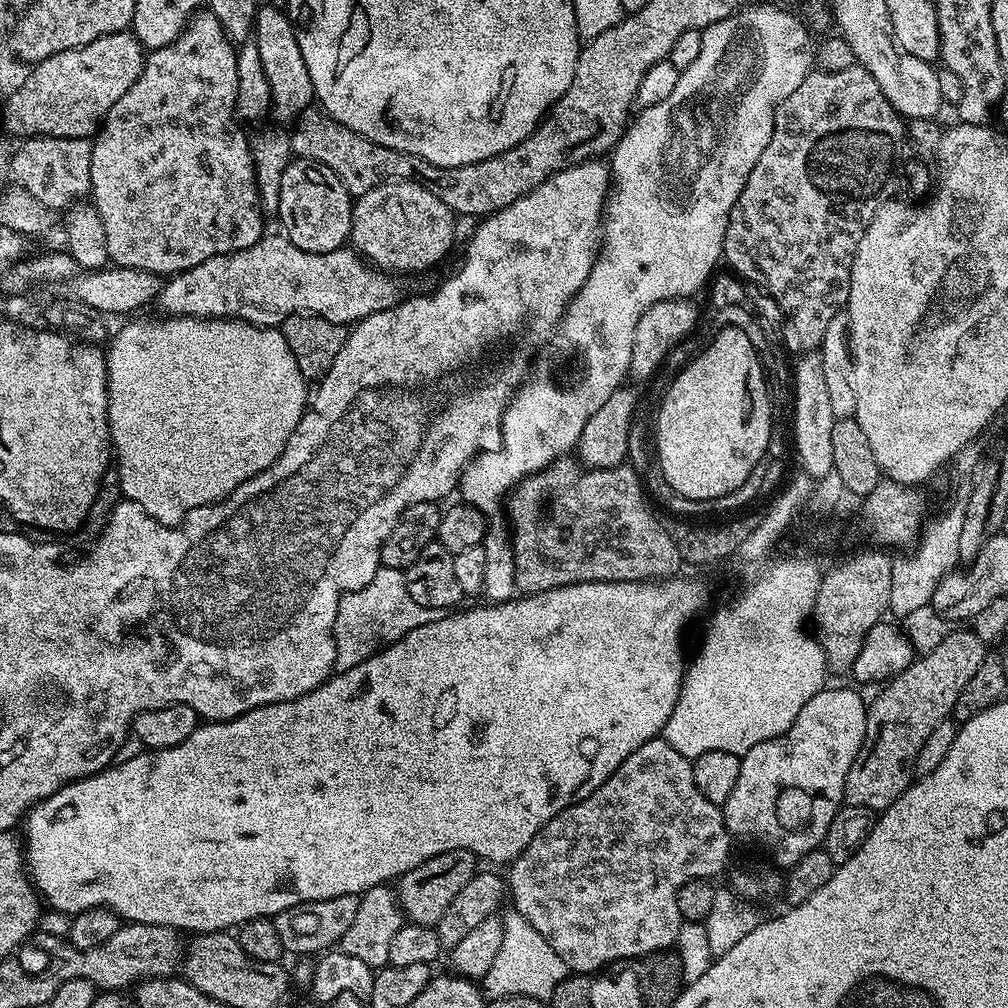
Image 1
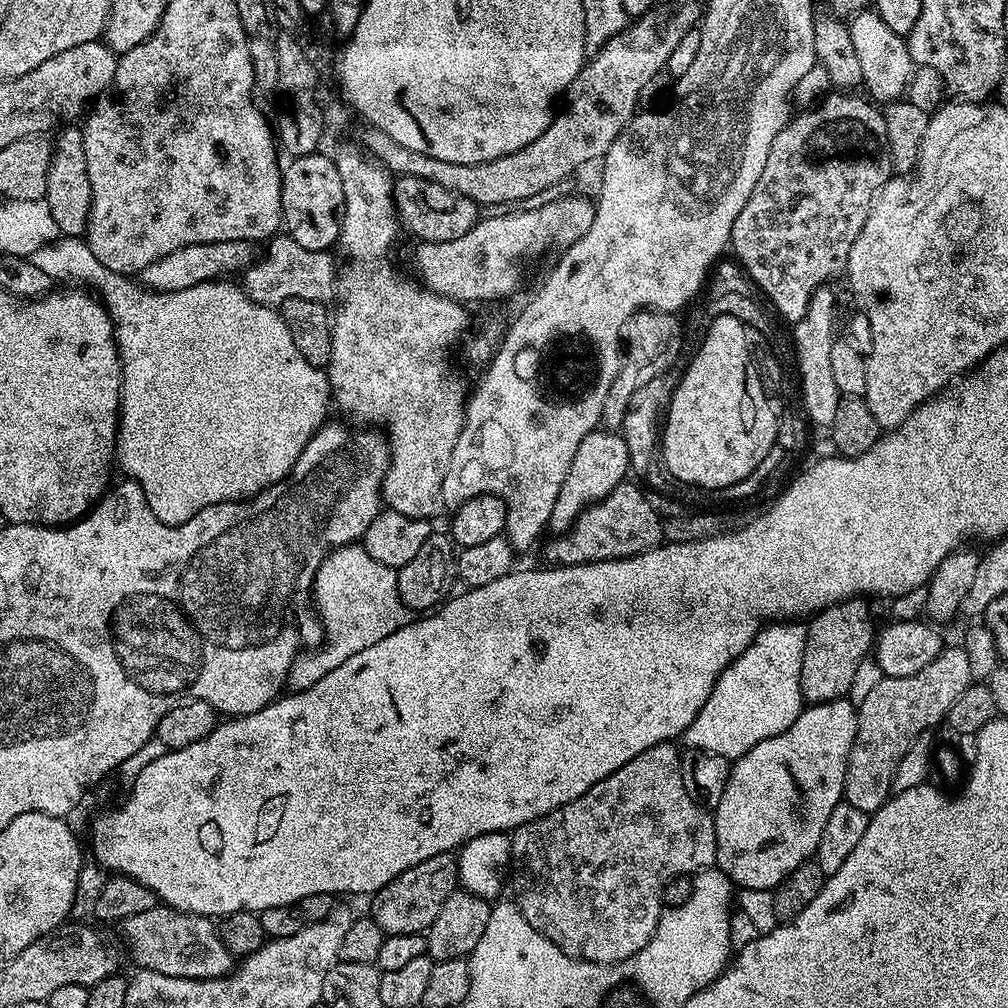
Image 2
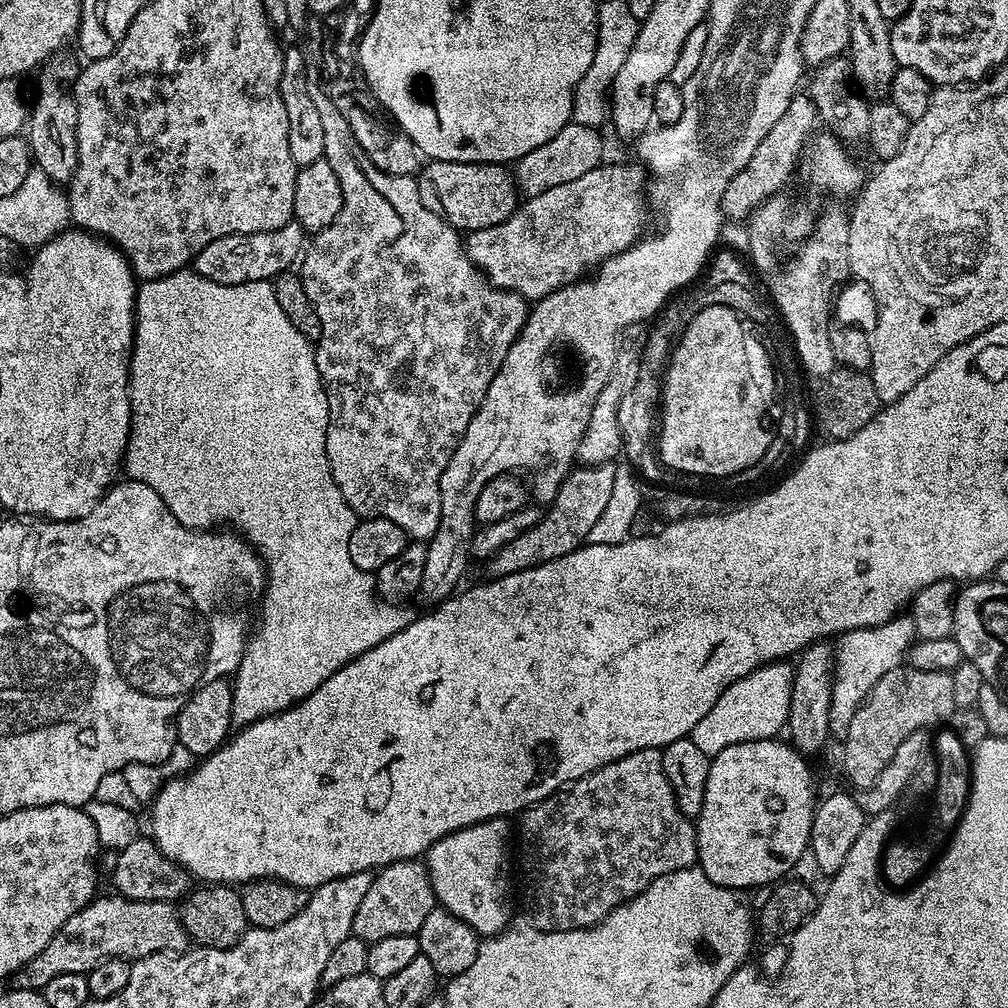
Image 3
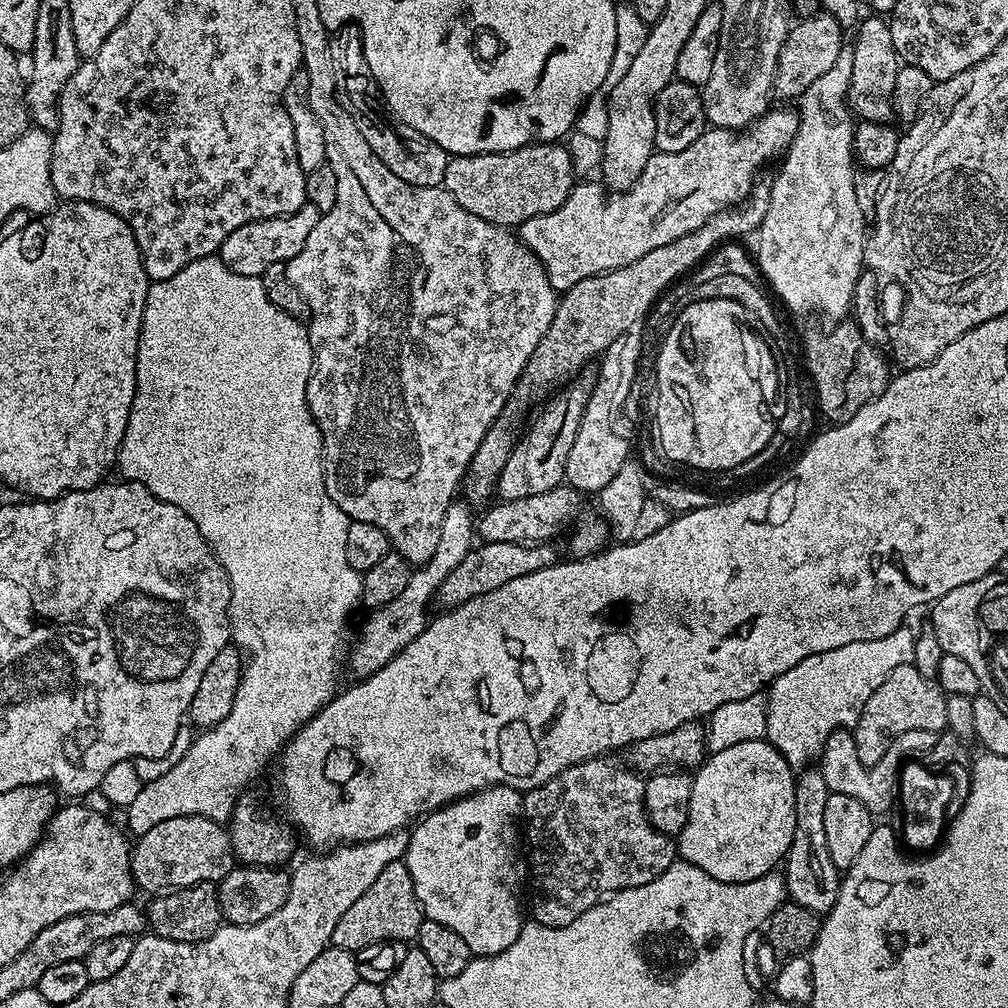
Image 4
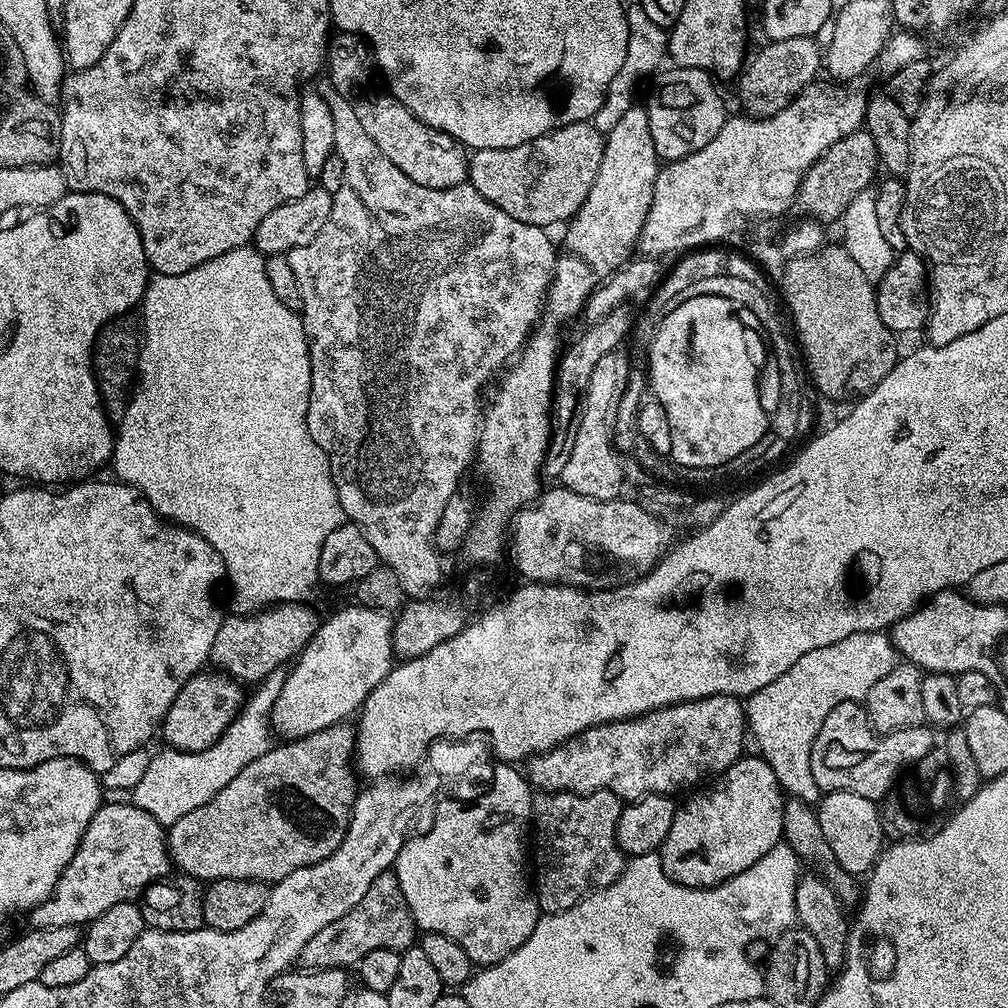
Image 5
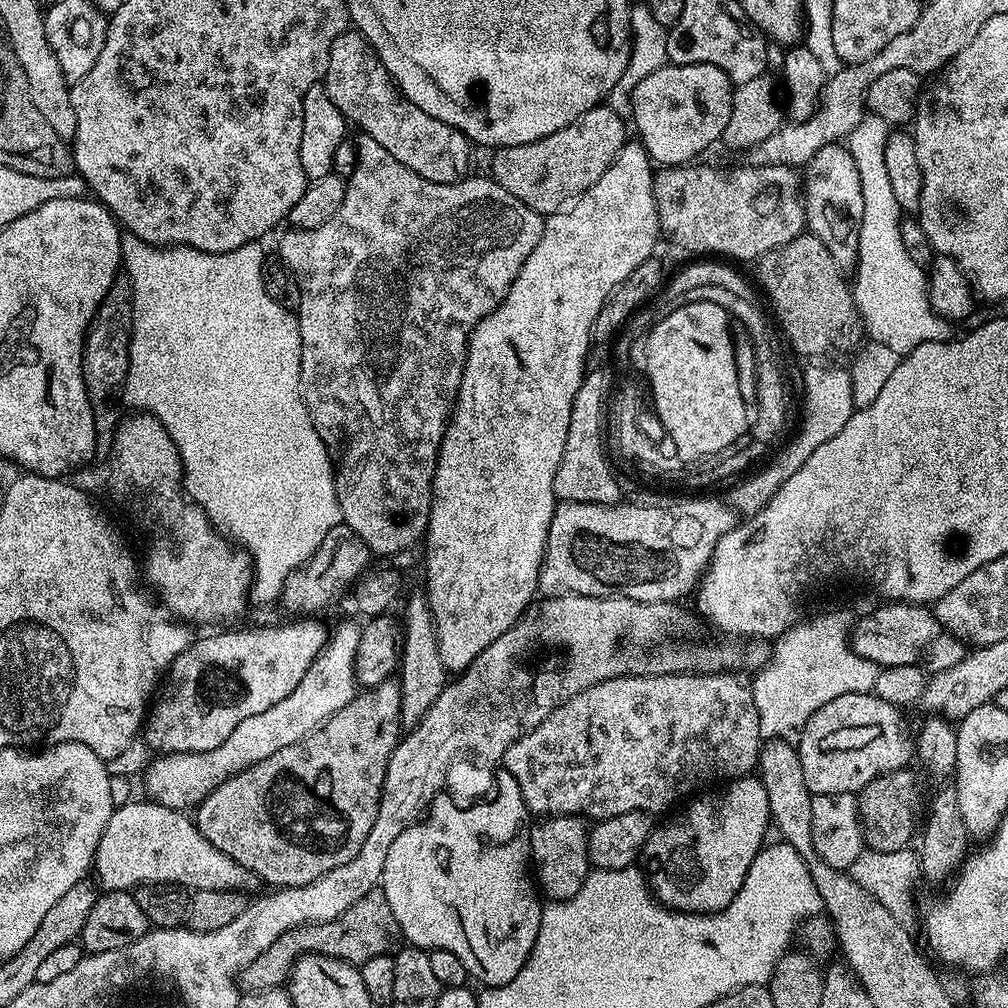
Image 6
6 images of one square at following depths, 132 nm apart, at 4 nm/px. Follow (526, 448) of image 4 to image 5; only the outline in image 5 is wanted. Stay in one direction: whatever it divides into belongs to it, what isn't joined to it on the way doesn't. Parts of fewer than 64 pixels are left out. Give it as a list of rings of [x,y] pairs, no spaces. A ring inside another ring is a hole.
[[[619,307],[606,314],[600,320],[589,323],[588,329],[572,345],[563,349],[556,368],[556,387],[552,400],[552,438],[548,442],[548,452],[544,456],[542,469],[545,477],[558,478],[562,470],[566,470],[566,462],[570,462],[570,450],[574,450],[574,438],[578,434],[578,426],[582,422],[582,410],[586,402],[586,390],[590,386],[590,378],[594,374],[594,366],[605,354],[617,351],[629,339],[634,323],[628,317],[628,308]]]

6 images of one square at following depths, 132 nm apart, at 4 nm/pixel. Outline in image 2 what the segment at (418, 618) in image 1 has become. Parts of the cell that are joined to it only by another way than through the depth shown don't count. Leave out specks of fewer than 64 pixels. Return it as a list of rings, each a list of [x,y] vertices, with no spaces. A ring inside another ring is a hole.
[[[359,543],[343,544],[341,548],[333,548],[325,555],[319,570],[316,571],[314,608],[318,613],[323,631],[326,633],[326,642],[321,643],[315,650],[309,651],[312,652],[309,656],[307,654],[297,656],[292,669],[288,671],[287,687],[291,691],[306,691],[310,686],[314,686],[314,682],[318,682],[318,678],[326,678],[330,670],[342,666],[346,658],[354,658],[354,654],[367,650],[369,646],[374,646],[374,642],[382,642],[386,634],[394,634],[394,630],[408,623],[410,609],[405,606],[398,594],[396,573],[397,569],[382,566],[382,562],[374,562],[374,558],[370,558],[370,554],[366,554],[366,550]]]

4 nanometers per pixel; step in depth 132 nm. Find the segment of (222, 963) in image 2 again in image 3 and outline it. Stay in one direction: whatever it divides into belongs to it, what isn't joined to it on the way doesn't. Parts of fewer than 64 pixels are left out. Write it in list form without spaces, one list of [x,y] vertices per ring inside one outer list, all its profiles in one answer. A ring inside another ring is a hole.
[[[119,894],[111,895],[104,897],[101,895],[99,898],[93,899],[92,903],[87,904],[81,912],[71,916],[60,927],[58,934],[54,934],[54,938],[50,938],[46,950],[42,950],[42,954],[35,956],[26,965],[26,970],[15,973],[15,987],[42,990],[46,986],[46,982],[50,982],[50,978],[54,978],[54,974],[74,974],[75,972],[87,974],[91,968],[112,956],[119,956],[120,959],[131,962],[155,952],[179,954],[189,947],[188,931],[182,926],[179,911],[169,901],[127,900],[126,897]]]

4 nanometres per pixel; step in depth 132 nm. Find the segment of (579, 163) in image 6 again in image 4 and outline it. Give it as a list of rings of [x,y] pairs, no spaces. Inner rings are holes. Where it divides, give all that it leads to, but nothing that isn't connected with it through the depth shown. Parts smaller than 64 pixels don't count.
[[[533,142],[509,152],[451,157],[442,187],[462,210],[470,210],[486,222],[501,226],[525,224],[530,218],[558,210],[572,192],[572,156],[564,146],[560,142]]]

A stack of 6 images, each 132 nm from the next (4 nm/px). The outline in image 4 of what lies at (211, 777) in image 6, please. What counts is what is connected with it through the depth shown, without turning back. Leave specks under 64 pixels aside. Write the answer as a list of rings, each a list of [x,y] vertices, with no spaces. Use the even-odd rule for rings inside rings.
[[[454,502],[446,510],[442,518],[442,538],[438,542],[438,550],[434,558],[430,558],[428,564],[423,565],[422,570],[413,571],[410,582],[406,582],[406,590],[394,598],[394,602],[386,602],[386,606],[371,609],[367,613],[364,625],[360,628],[360,637],[356,640],[356,645],[352,648],[352,653],[347,653],[346,664],[352,667],[353,677],[363,678],[382,670],[390,658],[394,658],[422,630],[428,627],[430,613],[428,613],[428,603],[436,600],[436,591],[450,578],[454,566],[466,558],[466,554],[472,551],[476,540],[476,522],[472,514],[471,507],[464,502]]]

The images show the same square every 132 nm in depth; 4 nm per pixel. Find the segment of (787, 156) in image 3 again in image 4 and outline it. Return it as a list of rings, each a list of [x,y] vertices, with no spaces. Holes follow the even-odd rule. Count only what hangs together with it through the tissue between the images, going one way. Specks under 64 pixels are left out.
[[[766,182],[754,184],[751,194],[743,205],[719,211],[697,230],[683,235],[682,238],[676,238],[674,242],[650,250],[630,266],[582,279],[559,297],[550,329],[546,330],[546,334],[534,348],[534,353],[527,360],[506,406],[501,410],[498,419],[488,428],[468,467],[468,475],[462,481],[463,495],[465,492],[467,496],[465,499],[471,505],[482,504],[491,495],[495,495],[502,467],[506,466],[506,460],[516,445],[524,424],[522,420],[530,406],[538,401],[546,390],[552,387],[555,389],[560,383],[577,375],[587,365],[585,363],[588,360],[603,355],[616,338],[637,327],[667,288],[695,269],[720,244],[739,239],[738,236],[750,232],[755,233],[760,227],[762,218],[765,217],[770,188],[771,185]]]

